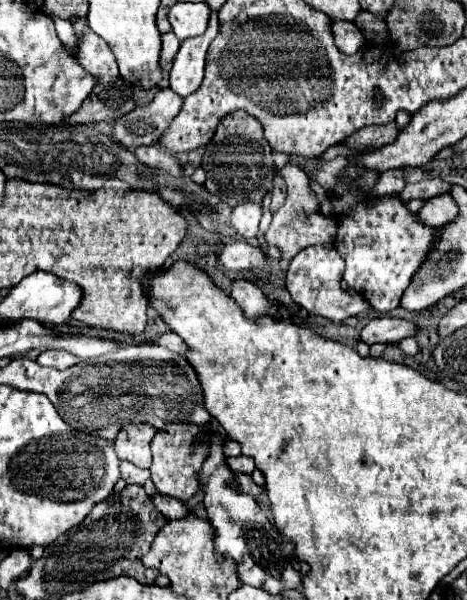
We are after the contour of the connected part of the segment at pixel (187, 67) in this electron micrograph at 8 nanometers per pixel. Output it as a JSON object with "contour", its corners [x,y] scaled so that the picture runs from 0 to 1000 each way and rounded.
{"contour":[[[452,27],[448,47],[439,50],[439,57],[430,57],[426,63],[405,63],[400,70],[388,73],[366,113],[366,130],[362,130],[366,150],[379,153],[383,160],[396,163],[430,143],[439,90],[452,67],[465,60],[465,53],[469,53],[465,27]]]}

